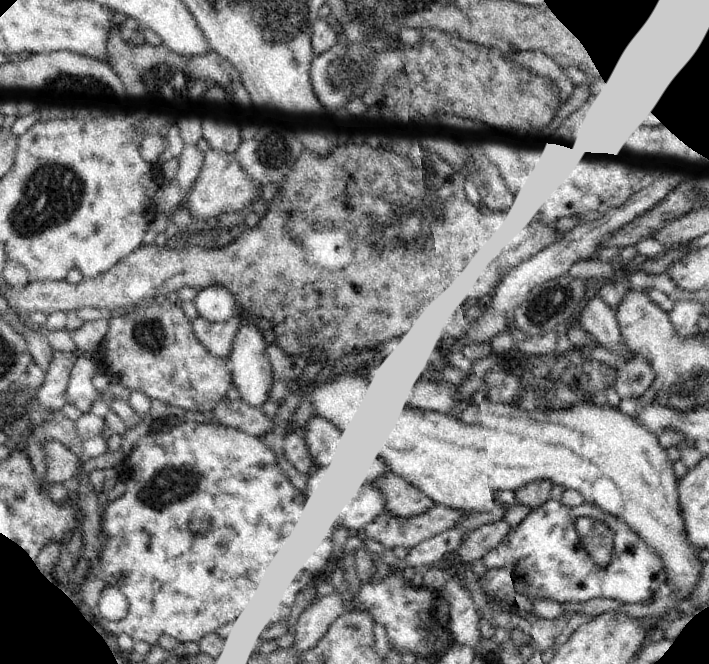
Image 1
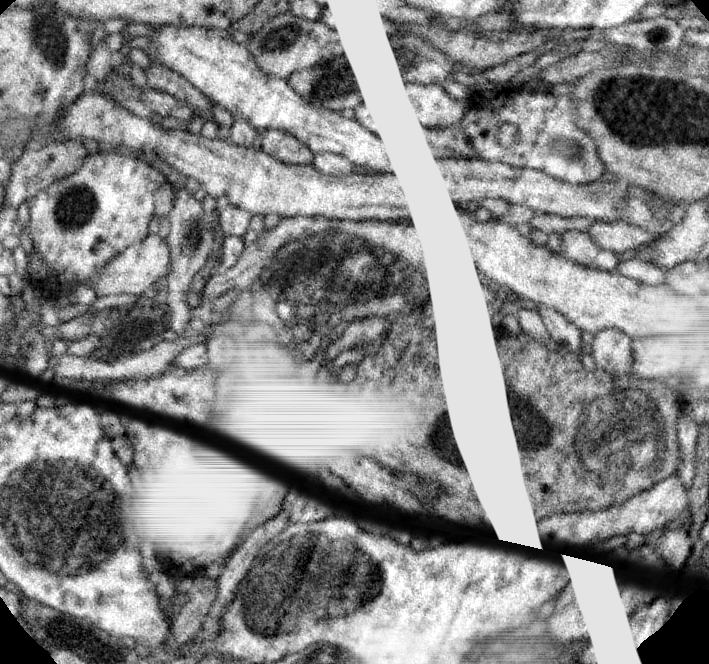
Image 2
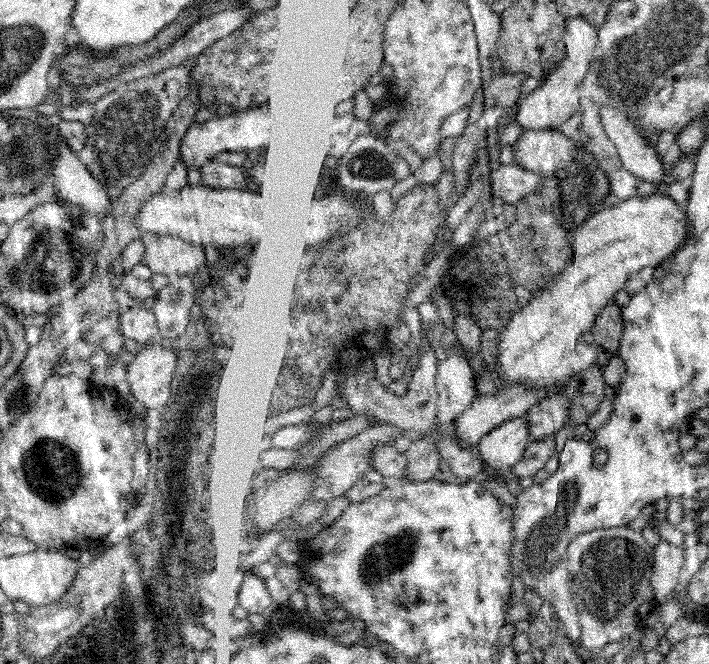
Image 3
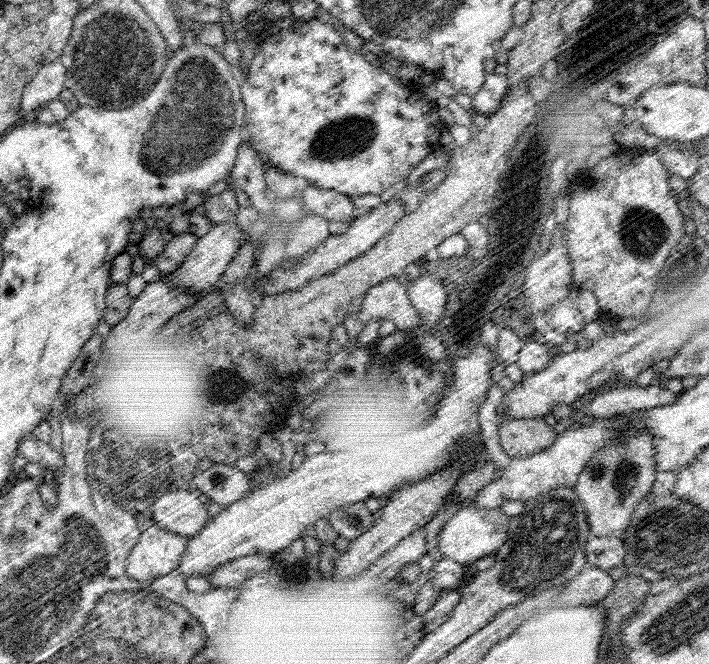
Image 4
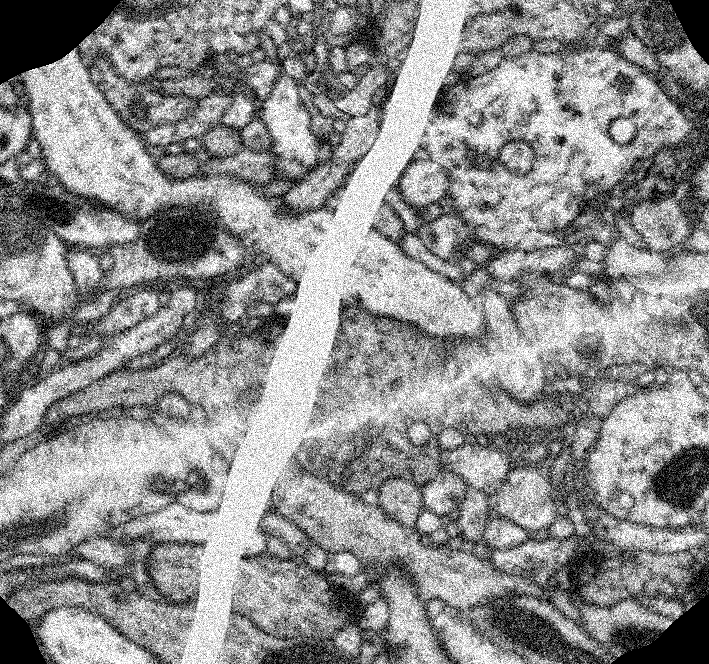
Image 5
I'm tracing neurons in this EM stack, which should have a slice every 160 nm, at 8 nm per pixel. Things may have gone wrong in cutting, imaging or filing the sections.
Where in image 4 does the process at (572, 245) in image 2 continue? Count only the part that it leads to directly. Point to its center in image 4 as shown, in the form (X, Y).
(231, 573)

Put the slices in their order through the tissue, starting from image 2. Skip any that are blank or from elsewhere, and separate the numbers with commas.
2, 4, 3, 1, 5

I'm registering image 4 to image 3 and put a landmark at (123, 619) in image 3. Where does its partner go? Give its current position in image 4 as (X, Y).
(596, 71)

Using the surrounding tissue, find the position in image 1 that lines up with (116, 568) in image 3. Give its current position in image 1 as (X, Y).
(28, 301)

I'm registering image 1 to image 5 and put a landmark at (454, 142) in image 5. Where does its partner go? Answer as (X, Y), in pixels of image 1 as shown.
(262, 531)

